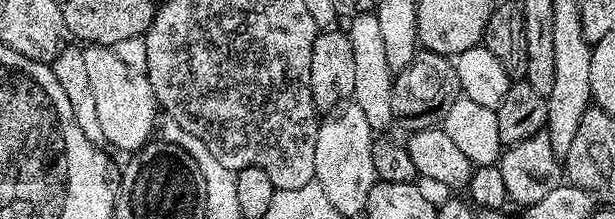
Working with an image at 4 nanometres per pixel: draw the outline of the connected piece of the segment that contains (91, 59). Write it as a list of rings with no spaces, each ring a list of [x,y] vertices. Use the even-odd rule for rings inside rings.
[[[112,47],[85,48],[84,79],[86,89],[92,92],[92,109],[96,112],[101,135],[116,149],[135,151],[148,144],[153,136],[158,121],[158,93],[147,76],[135,77],[131,67],[116,52]]]

